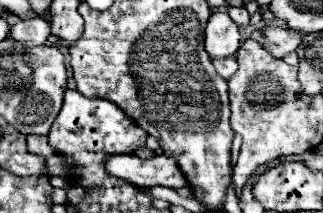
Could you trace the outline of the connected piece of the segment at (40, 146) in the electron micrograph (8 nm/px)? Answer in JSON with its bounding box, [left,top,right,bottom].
[27,135,57,157]

